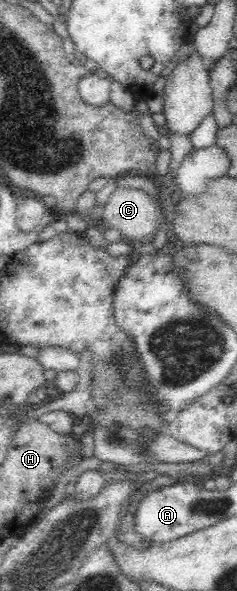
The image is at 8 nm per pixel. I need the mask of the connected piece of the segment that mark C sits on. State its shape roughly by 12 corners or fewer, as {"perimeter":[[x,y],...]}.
{"perimeter":[[116,187],[103,206],[102,224],[136,246],[159,225],[154,197]]}

